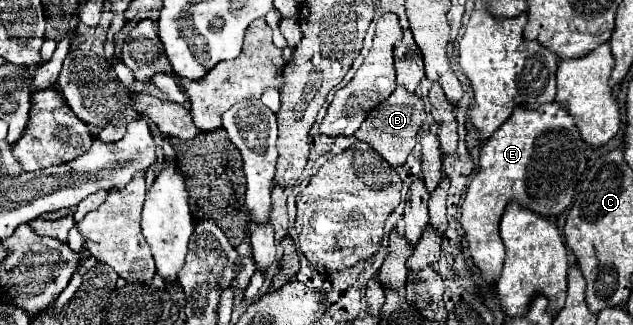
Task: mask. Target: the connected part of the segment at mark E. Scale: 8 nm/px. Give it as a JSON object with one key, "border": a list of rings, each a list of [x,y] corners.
{"border":[[[558,102],[538,110],[514,110],[502,128],[484,142],[478,162],[480,168],[468,186],[460,216],[472,262],[480,270],[484,282],[494,286],[500,278],[504,254],[498,224],[506,206],[518,202],[522,208],[542,218],[558,218],[574,200],[574,188],[586,170],[588,150],[578,130],[574,130],[574,120]]]}

